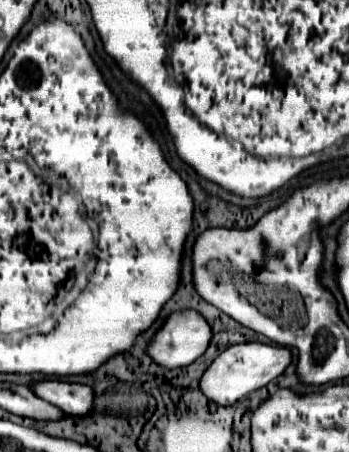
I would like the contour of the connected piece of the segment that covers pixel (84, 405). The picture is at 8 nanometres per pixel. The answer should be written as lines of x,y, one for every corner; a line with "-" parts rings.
42,379
30,385
38,397
56,405
66,415
82,415
92,409
92,389
80,383
64,383
58,379

